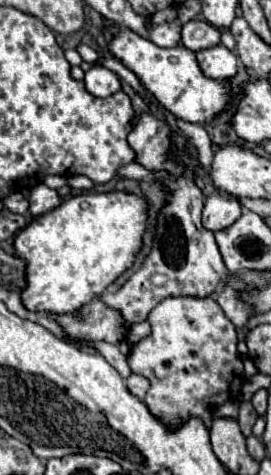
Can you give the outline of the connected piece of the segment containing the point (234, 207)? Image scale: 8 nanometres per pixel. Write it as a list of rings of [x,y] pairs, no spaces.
[[[220,191],[208,193],[208,197],[204,201],[204,211],[202,211],[202,223],[206,229],[210,229],[210,231],[226,229],[240,215],[242,215],[242,205],[238,199],[226,195],[226,193],[220,193]]]

